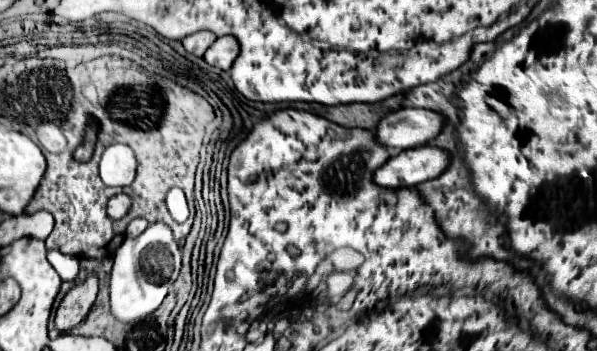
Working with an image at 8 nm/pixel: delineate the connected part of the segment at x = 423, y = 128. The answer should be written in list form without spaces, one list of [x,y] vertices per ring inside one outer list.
[[[398,109],[388,113],[376,127],[376,141],[390,151],[404,151],[426,145],[442,131],[444,117],[430,109]]]

